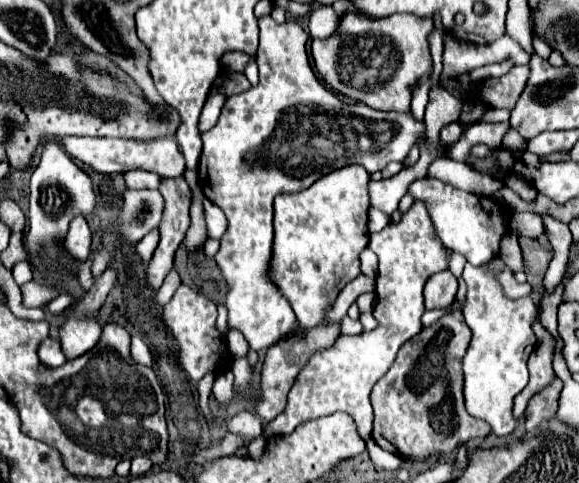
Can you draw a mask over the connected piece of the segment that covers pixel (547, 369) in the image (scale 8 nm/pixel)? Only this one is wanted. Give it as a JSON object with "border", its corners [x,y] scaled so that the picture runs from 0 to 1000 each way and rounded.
{"border":[[[927,638],[927,654],[921,667],[921,687],[927,696],[927,720],[924,729],[914,737],[914,770],[917,770],[917,787],[914,795],[903,803],[903,812],[896,812],[896,820],[889,820],[889,865],[896,870],[907,853],[910,832],[934,812],[945,795],[952,795],[962,778],[955,766],[955,733],[959,733],[959,696],[934,671],[934,654],[931,654],[934,638]]]}

